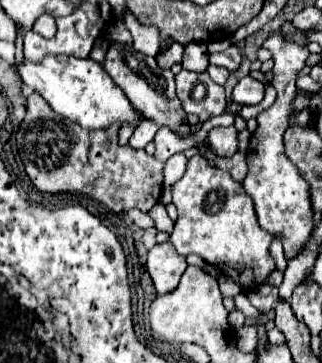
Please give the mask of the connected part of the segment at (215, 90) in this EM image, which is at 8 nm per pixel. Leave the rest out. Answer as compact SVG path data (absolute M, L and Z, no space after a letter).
M181 70L175 76L177 96L183 104L183 110L191 116L197 116L201 122L209 120L211 116L219 116L225 112L227 98L223 86L215 84L207 72L195 74Z

